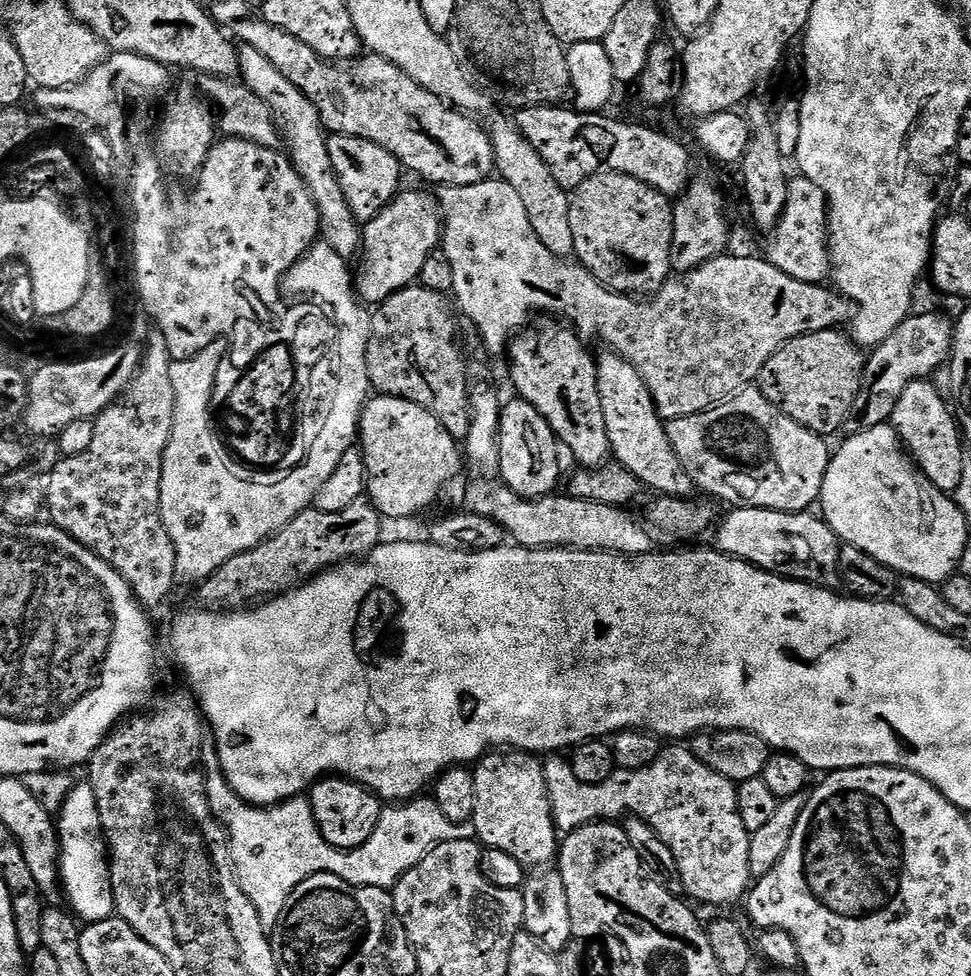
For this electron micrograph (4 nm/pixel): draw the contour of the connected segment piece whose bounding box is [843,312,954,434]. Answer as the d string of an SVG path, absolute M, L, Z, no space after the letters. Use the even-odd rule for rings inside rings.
M936 312L916 315L908 315L890 338L871 349L864 365L862 386L856 391L854 406L850 406L848 421L843 427L845 433L865 432L879 424L889 423L898 398L902 398L902 390L915 380L935 377L937 370L949 363L954 339L953 321Z

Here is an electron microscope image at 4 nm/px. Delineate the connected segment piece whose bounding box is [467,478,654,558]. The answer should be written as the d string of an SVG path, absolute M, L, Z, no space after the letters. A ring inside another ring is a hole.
M484 478L477 481L468 488L467 507L498 522L521 548L575 548L581 552L615 552L629 558L646 556L653 551L653 533L643 523L640 525L628 513L631 511L624 508L574 498L570 494L526 500L505 488L503 483L489 482Z

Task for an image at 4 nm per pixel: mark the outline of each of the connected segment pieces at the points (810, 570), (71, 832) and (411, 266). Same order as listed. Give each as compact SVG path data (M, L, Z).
M736 506L728 517L715 525L715 551L745 560L755 568L784 576L787 580L800 580L815 588L836 590L841 587L840 546L841 539L819 515L811 516L811 511L779 512L765 508L745 508Z
M87 782L77 783L58 813L58 835L60 838L60 863L58 871L63 895L68 895L67 907L81 921L96 924L99 920L109 919L116 911L116 899L112 893L112 869L108 857L108 846L104 839L104 827L98 814L98 802L94 798L92 785Z
M401 191L379 214L362 228L360 273L354 276L357 293L365 305L379 306L403 288L413 287L422 266L442 244L440 201L428 192Z

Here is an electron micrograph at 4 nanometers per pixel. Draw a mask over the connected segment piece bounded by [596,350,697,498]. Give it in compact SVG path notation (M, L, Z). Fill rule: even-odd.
M604 350L601 353L596 360L598 398L602 398L602 418L606 418L606 434L610 438L611 455L615 463L630 470L630 474L634 474L634 478L638 478L645 489L653 488L660 496L691 497L697 491L696 483L688 477L682 462L678 462L678 454L674 454L665 421L656 413L656 403L646 382L642 382L642 374L638 374L638 370L634 370L634 366L617 352Z

